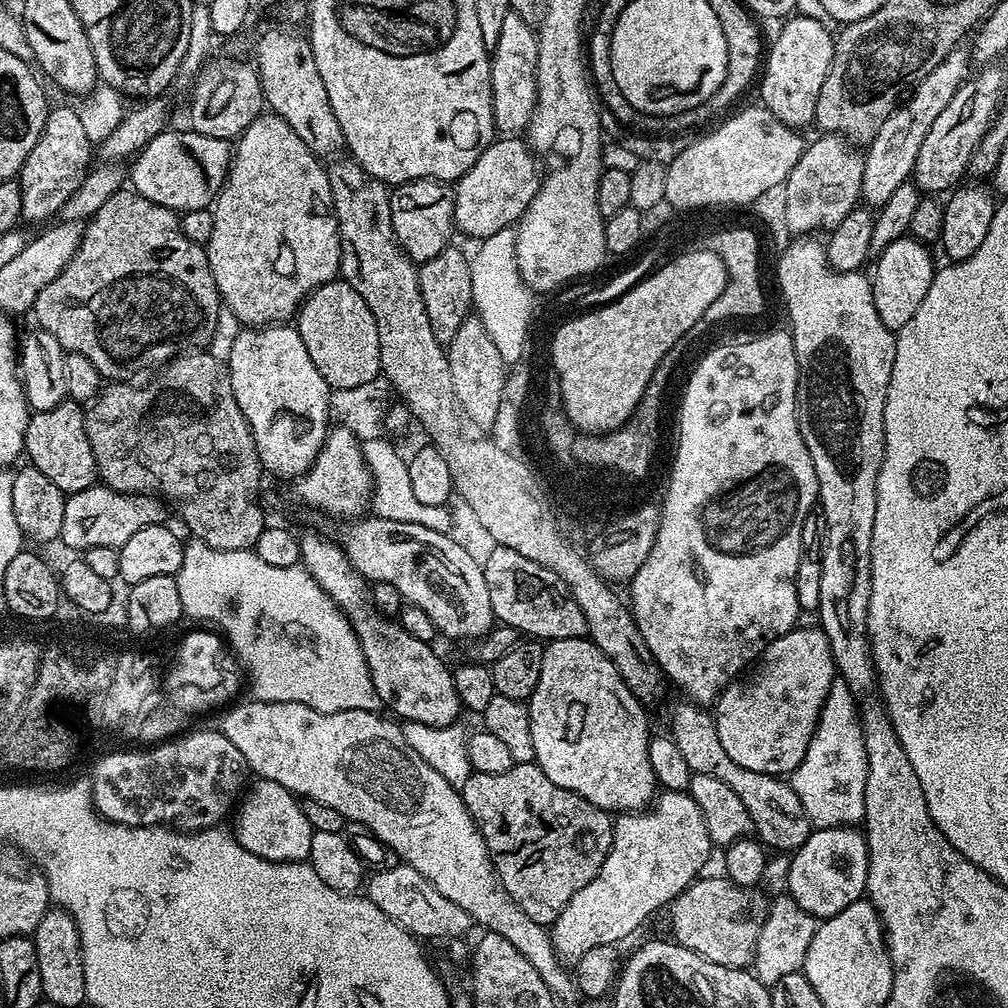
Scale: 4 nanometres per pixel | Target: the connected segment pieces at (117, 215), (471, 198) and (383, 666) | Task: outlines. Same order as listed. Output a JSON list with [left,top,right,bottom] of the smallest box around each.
[[34,190,221,382],[454,138,542,242],[300,536,462,727]]

